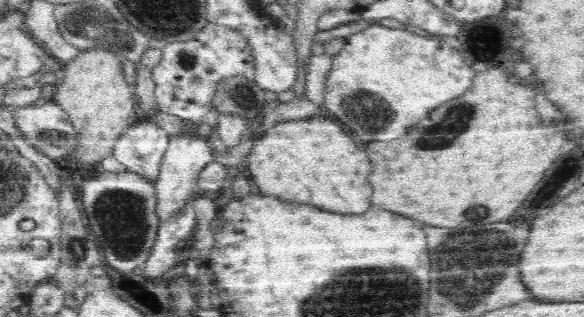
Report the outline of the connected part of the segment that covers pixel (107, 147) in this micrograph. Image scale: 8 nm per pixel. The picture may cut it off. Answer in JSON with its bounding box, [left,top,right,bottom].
[52,48,137,169]

